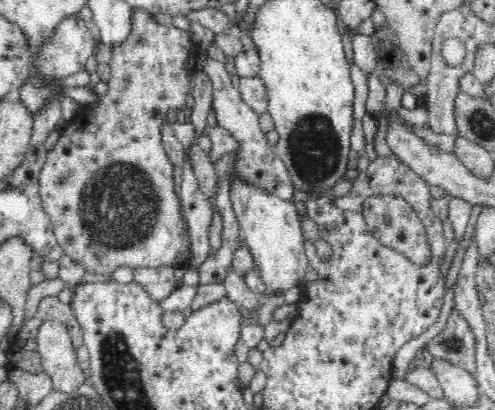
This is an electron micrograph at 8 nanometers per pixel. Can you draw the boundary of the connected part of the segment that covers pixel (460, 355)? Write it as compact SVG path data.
M456 314L450 315L444 330L428 343L428 349L433 356L449 360L475 378L474 339L466 322L462 322Z

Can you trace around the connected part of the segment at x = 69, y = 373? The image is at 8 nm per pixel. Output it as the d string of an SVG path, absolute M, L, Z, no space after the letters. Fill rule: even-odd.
M45 321L37 332L37 343L41 365L52 377L53 388L73 391L87 381L87 372L77 361L73 331L61 321Z

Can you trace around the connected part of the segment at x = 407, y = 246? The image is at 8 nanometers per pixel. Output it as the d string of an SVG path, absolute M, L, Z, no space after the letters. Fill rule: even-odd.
M373 195L366 197L362 208L362 217L370 234L386 250L390 250L410 260L419 267L428 266L435 260L434 244L426 232L422 217L410 202L394 195Z

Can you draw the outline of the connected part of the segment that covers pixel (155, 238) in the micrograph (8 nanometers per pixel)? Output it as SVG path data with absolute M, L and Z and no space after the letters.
M139 6L130 8L130 32L109 48L111 75L106 80L106 94L96 97L94 104L81 104L75 117L60 130L56 144L46 152L39 175L41 206L55 228L57 245L68 257L74 256L76 262L80 252L80 262L82 266L88 266L86 270L90 273L100 270L92 268L98 264L96 260L86 262L92 242L108 248L126 248L144 240L140 250L148 262L146 266L172 265L183 248L183 238L178 234L178 225L181 224L179 199L173 190L172 165L162 145L161 128L168 124L166 118L170 112L178 112L180 116L186 113L191 101L193 76L198 72L196 60L204 59L205 55L188 30L159 24L153 13Z

